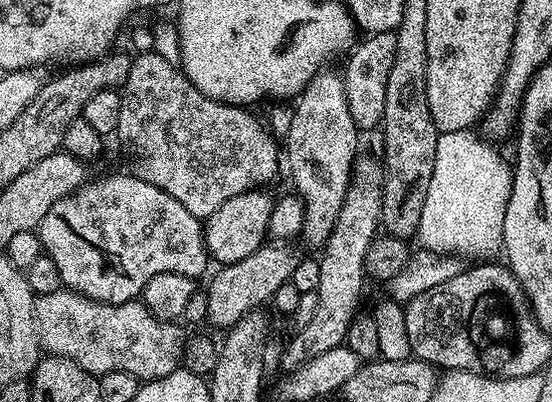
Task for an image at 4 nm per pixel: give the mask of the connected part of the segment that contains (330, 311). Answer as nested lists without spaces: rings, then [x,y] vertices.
[[[361,155],[356,163],[352,166],[352,175],[348,182],[346,190],[346,198],[342,202],[342,210],[336,219],[334,230],[330,234],[330,238],[324,241],[322,251],[324,253],[318,256],[320,261],[320,269],[318,270],[318,286],[316,287],[316,302],[312,305],[307,313],[308,321],[293,334],[289,340],[283,345],[281,354],[280,368],[285,373],[295,371],[300,364],[310,362],[312,358],[317,358],[320,354],[325,354],[334,347],[343,345],[348,338],[348,331],[352,325],[352,321],[358,314],[356,307],[360,304],[360,295],[364,292],[364,280],[366,281],[366,273],[364,270],[364,262],[366,258],[366,250],[372,245],[372,241],[376,239],[382,228],[380,219],[380,211],[382,210],[382,194],[384,193],[384,165],[376,157],[370,158]]]

